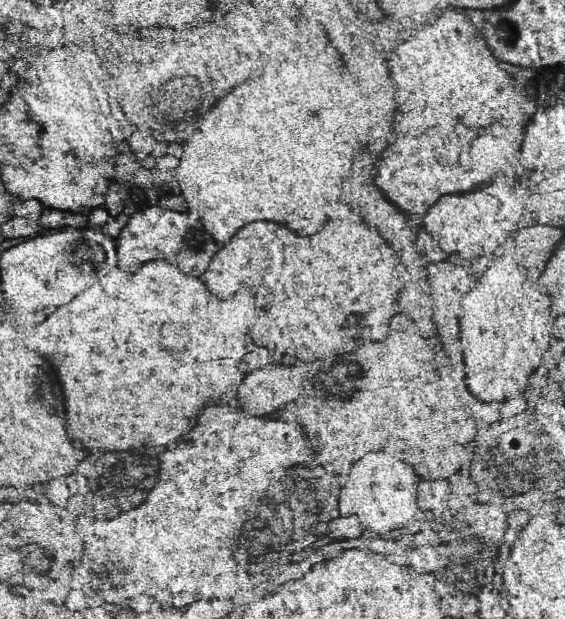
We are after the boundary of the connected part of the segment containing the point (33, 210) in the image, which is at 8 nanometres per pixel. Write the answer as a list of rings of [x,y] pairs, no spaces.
[[[27,200],[25,202],[25,216],[33,216],[33,220],[39,220],[45,212],[45,206],[37,200]]]

